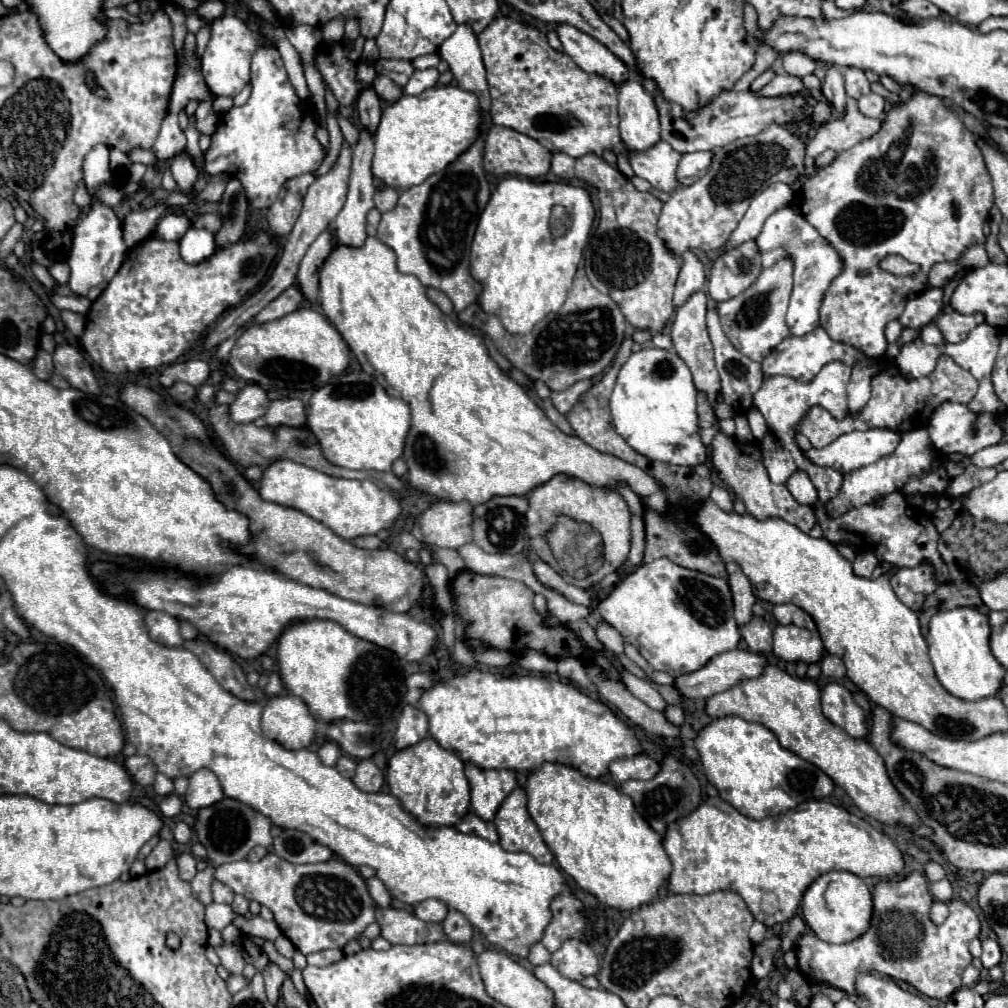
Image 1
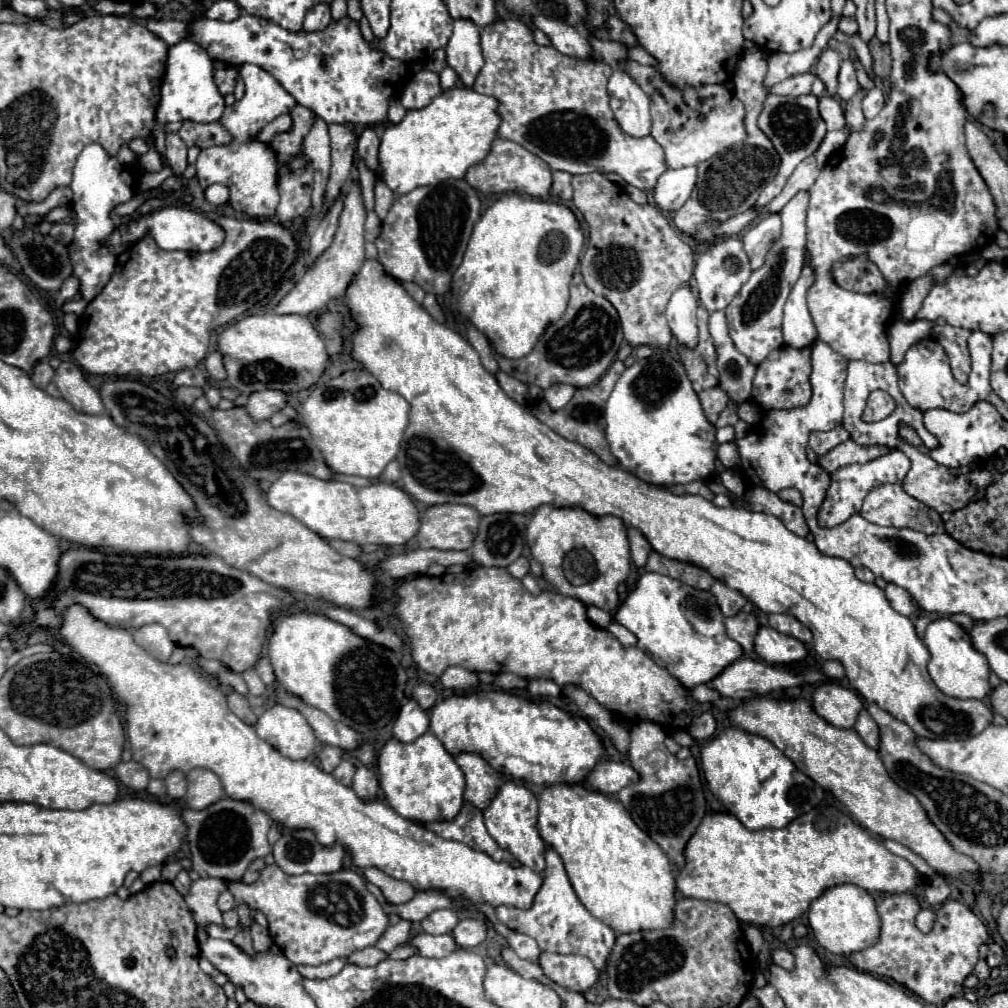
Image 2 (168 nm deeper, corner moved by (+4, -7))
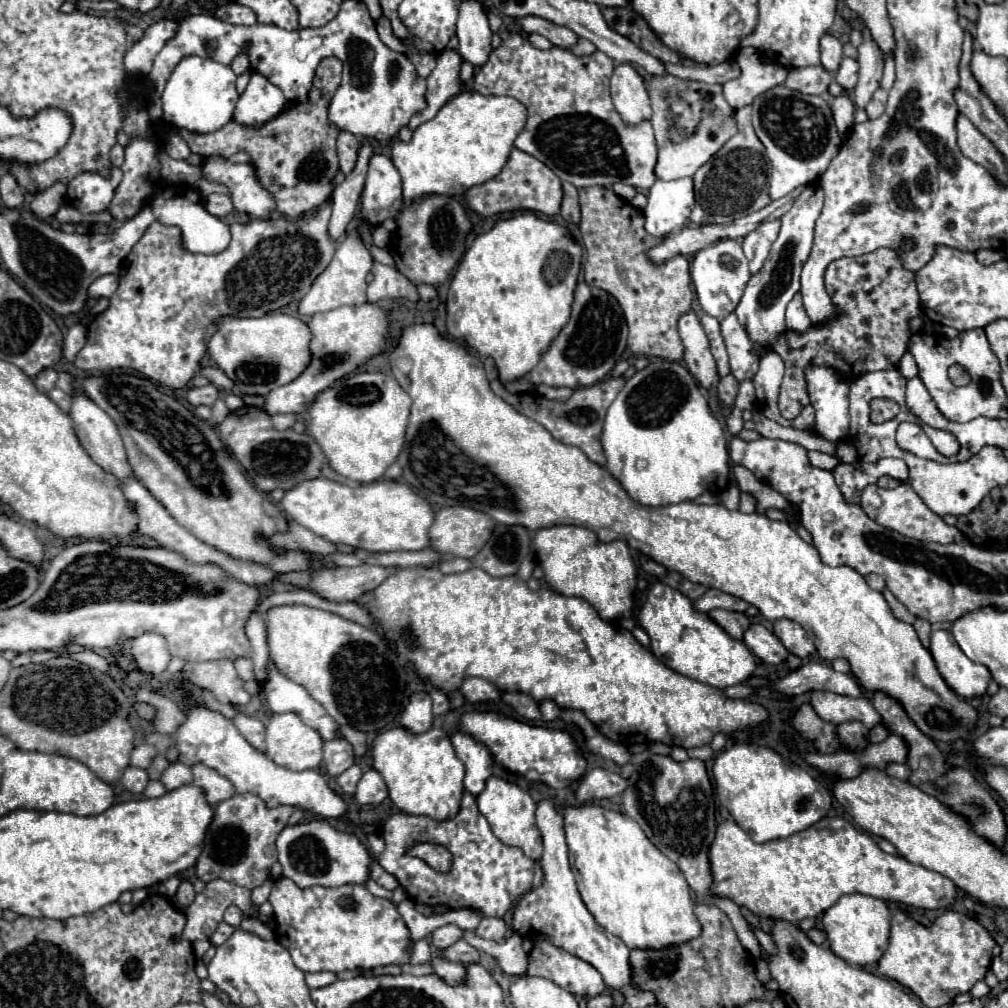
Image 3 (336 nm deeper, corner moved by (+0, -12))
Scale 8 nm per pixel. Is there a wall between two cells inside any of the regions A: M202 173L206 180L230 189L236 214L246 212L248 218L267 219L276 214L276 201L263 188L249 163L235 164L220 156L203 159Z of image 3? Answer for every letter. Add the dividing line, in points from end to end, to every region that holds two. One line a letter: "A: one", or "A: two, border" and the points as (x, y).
A: one

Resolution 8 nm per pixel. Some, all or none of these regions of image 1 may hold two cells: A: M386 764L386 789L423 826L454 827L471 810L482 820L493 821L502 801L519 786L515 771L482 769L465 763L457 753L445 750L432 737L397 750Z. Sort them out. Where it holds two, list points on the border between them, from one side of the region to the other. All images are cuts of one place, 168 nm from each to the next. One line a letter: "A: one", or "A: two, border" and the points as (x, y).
A: two, border (465, 763), (463, 769), (470, 788), (470, 807), (472, 809)

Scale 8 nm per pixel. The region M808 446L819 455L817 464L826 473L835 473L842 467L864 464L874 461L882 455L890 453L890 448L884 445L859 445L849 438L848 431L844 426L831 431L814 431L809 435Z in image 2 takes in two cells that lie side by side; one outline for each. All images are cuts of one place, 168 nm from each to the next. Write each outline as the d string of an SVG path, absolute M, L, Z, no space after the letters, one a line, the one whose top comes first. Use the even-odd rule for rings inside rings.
M838 426L838 428L831 431L814 431L809 435L808 446L814 450L816 455L826 455L828 451L834 449L836 445L844 443L849 438L848 431L844 426Z
M848 438L844 443L836 445L826 455L819 456L817 464L826 471L826 473L835 473L842 467L854 465L854 463L864 464L874 461L882 455L890 453L890 448L884 445L859 445L852 438Z

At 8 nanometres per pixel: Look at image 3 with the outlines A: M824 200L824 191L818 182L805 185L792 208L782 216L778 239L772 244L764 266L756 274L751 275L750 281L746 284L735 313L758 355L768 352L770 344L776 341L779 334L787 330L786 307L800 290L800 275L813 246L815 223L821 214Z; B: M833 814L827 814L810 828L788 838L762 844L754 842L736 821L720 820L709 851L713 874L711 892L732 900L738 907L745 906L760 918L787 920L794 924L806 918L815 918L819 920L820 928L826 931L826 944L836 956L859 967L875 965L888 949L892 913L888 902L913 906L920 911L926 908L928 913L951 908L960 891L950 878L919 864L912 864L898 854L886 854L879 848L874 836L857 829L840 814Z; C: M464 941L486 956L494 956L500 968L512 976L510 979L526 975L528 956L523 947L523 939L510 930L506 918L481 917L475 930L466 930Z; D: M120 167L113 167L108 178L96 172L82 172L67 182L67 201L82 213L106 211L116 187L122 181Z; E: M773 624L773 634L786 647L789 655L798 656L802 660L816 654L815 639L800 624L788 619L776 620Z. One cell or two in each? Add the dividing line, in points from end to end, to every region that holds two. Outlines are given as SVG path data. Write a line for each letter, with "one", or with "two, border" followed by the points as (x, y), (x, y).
A: one
B: two, border (887, 902), (865, 893), (846, 893), (819, 920)
C: two, border (475, 930), (474, 932), (479, 936), (494, 941), (501, 941), (510, 931)
D: one
E: one

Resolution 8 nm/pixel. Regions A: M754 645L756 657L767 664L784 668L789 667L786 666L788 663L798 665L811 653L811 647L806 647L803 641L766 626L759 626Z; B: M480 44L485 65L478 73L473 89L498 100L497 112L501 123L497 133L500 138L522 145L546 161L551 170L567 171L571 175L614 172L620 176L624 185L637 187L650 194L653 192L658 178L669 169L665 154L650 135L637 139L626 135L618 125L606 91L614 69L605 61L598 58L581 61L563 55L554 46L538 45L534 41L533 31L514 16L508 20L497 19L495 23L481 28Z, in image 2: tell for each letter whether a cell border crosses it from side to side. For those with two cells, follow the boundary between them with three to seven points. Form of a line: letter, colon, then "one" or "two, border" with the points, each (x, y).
A: one
B: one

